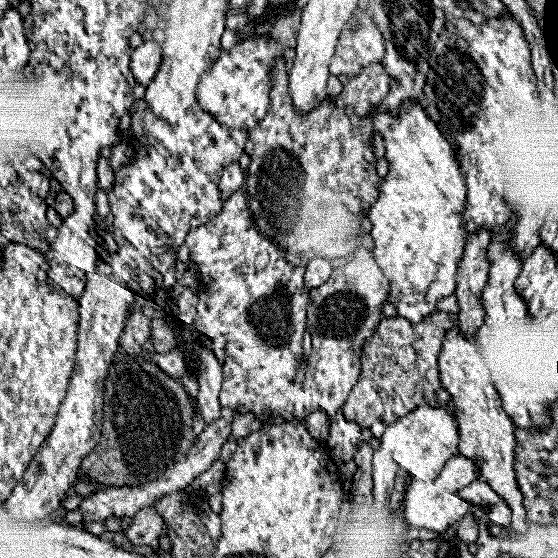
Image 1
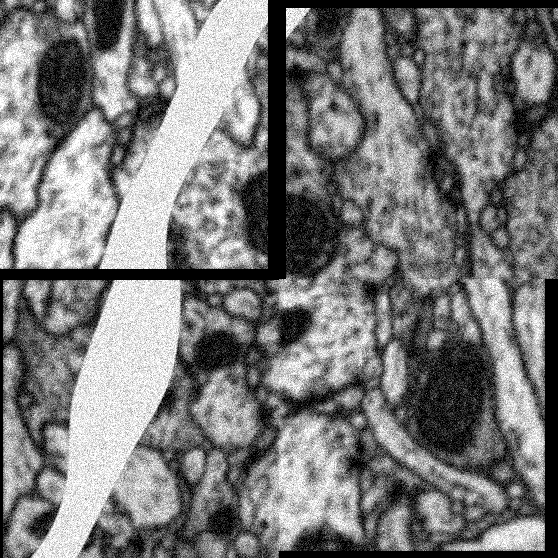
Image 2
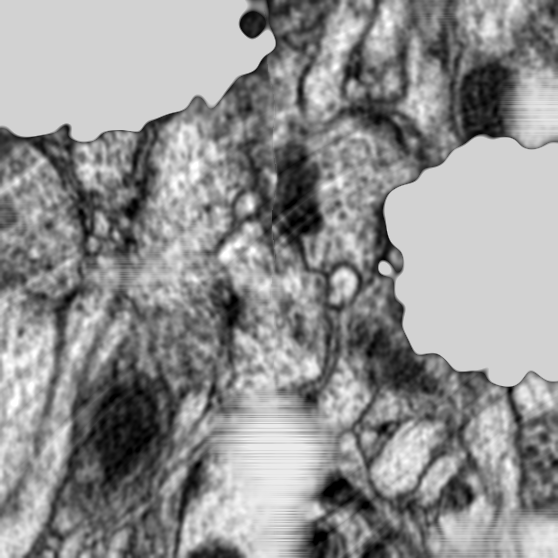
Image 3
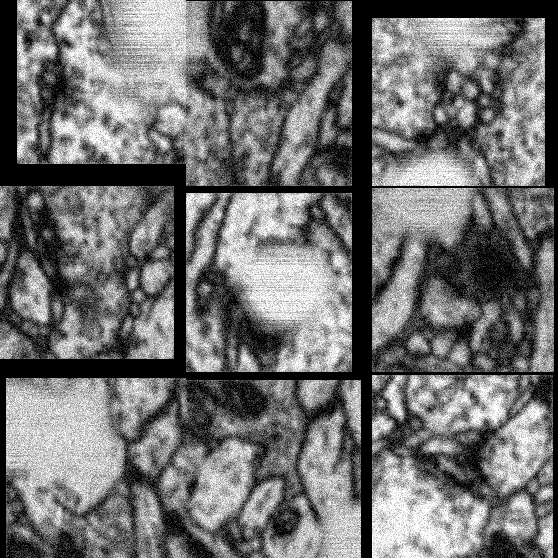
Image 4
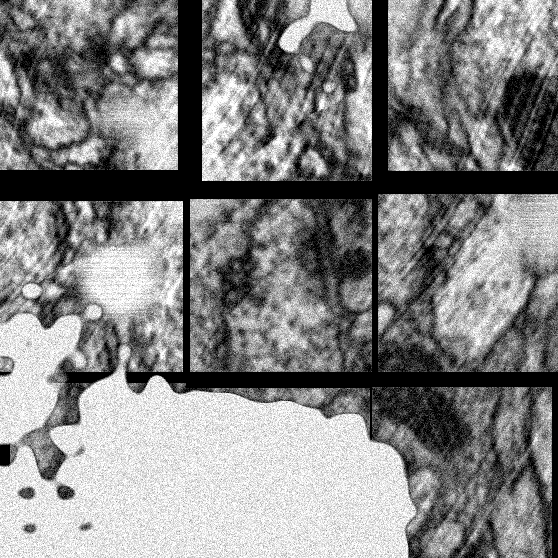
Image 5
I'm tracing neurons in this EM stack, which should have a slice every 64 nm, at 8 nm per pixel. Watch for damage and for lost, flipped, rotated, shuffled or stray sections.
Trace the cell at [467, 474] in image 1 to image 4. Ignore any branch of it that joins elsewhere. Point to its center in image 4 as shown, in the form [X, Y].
[263, 501]

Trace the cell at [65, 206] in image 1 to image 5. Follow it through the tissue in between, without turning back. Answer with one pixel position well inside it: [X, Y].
[85, 210]

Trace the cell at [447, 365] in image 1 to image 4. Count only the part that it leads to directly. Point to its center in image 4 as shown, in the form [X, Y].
[325, 459]

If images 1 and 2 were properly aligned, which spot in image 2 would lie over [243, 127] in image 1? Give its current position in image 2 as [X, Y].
[335, 165]

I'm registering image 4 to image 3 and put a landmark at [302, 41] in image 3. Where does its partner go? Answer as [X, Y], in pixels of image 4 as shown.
[289, 79]

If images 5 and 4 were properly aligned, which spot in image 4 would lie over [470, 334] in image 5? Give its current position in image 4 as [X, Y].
[75, 489]

